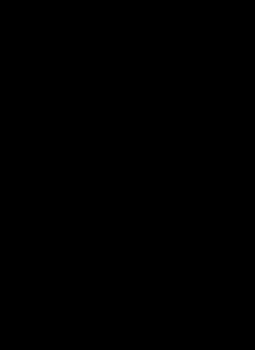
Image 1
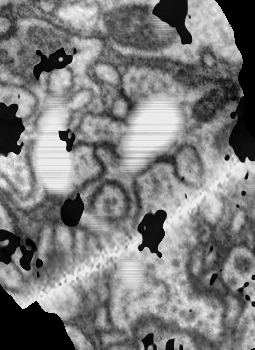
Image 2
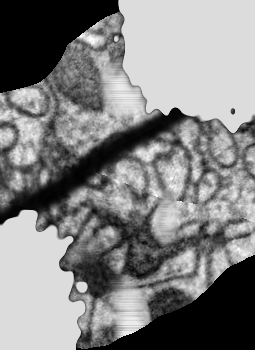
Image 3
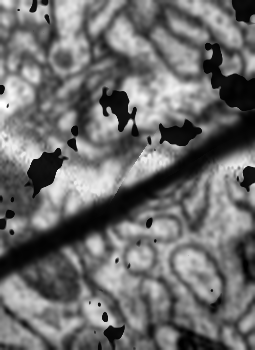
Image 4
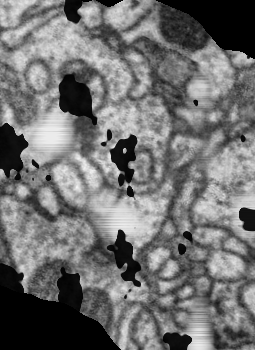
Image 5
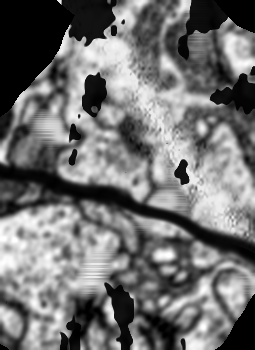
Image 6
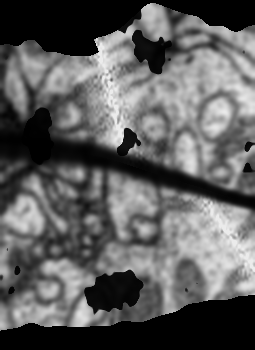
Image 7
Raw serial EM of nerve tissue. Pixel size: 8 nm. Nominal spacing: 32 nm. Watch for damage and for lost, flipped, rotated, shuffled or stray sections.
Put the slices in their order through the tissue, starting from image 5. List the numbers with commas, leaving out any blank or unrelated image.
5, 6, 7, 3, 2, 4

